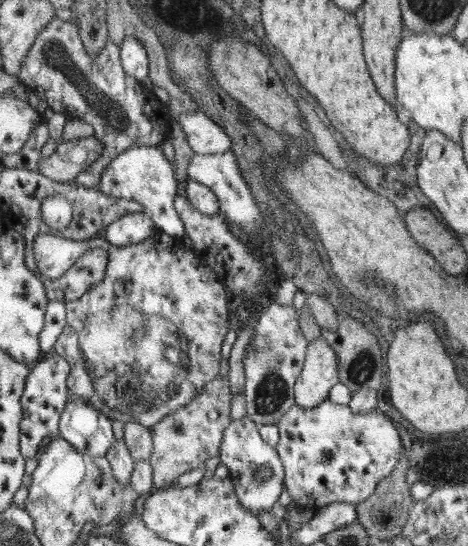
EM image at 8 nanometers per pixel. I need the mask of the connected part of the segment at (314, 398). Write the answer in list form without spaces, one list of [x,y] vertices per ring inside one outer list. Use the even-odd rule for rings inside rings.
[[[323,335],[310,342],[302,376],[295,385],[296,404],[317,408],[340,383],[338,352]]]

